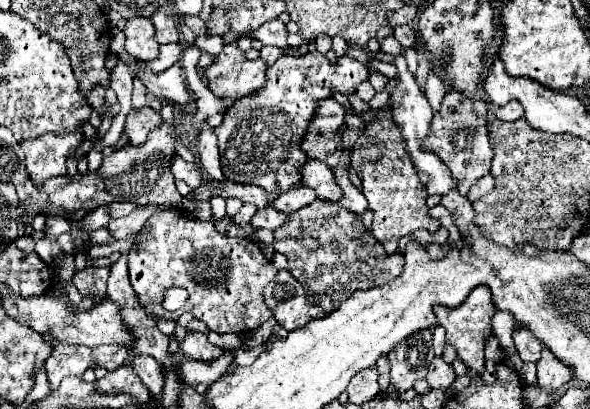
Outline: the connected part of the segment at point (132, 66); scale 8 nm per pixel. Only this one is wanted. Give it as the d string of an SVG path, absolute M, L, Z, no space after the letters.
M181 43L161 45L161 53L159 53L157 59L153 59L153 61L127 59L127 67L129 67L129 71L131 71L133 77L137 77L137 69L153 69L153 73L159 73L159 71L169 69L175 61L179 61L181 53L183 53L183 45Z

